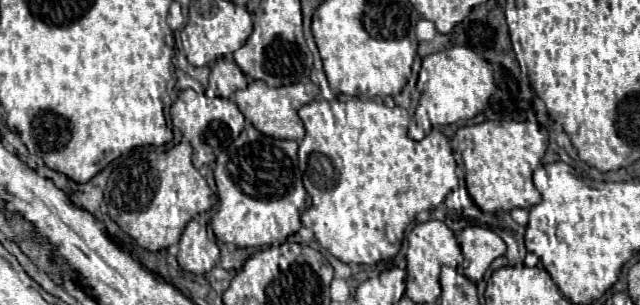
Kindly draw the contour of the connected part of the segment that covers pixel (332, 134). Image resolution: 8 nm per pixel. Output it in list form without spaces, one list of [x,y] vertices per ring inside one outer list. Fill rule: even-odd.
[[[421,66],[415,91],[408,98],[407,90],[403,90],[402,103],[392,109],[380,100],[358,97],[344,102],[338,99],[332,102],[318,99],[300,107],[300,119],[304,121],[306,137],[300,141],[298,155],[306,155],[302,181],[308,195],[312,197],[312,205],[302,213],[300,221],[304,227],[312,229],[316,241],[342,263],[374,265],[382,259],[394,257],[402,247],[406,227],[416,219],[416,215],[420,211],[438,207],[444,203],[448,191],[458,187],[456,163],[450,143],[446,135],[435,127],[442,125],[432,125],[426,107],[420,103],[422,87],[426,81],[428,73]]]

